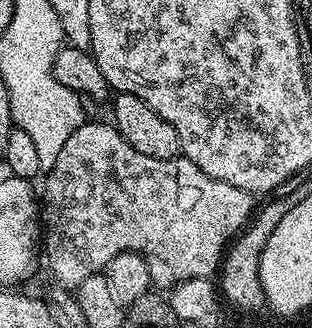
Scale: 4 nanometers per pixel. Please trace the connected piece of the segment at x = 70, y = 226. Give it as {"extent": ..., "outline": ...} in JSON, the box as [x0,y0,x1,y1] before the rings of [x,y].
{"extent":[40,123,256,290],"outline":[[[82,123],[76,130],[76,134],[72,134],[72,138],[68,138],[68,142],[64,142],[64,146],[60,149],[60,154],[56,154],[56,162],[45,173],[46,181],[43,182],[42,188],[40,184],[40,228],[44,233],[46,264],[50,267],[50,272],[54,275],[55,282],[62,288],[76,290],[80,286],[80,282],[84,282],[84,278],[99,275],[105,269],[106,264],[112,262],[112,258],[116,258],[118,252],[140,253],[148,262],[148,274],[152,274],[154,284],[162,290],[169,290],[174,285],[184,282],[188,278],[196,278],[197,276],[213,277],[219,271],[228,245],[246,227],[251,219],[252,213],[256,208],[256,203],[254,204],[255,197],[236,186],[228,186],[228,182],[220,182],[216,178],[208,178],[208,174],[204,174],[204,170],[200,170],[188,159],[165,160],[164,158],[148,158],[148,154],[140,154],[140,150],[132,150],[132,146],[128,146],[128,142],[124,142],[124,138],[116,131],[113,123],[90,123]]]}

